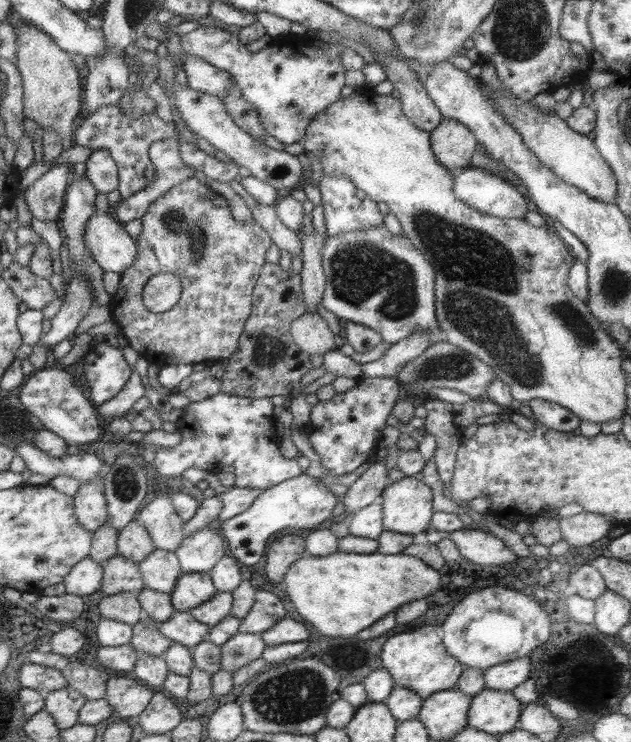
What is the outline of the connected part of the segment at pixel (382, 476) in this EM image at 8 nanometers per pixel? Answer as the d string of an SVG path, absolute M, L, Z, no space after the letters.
M378 458L363 472L346 490L343 495L345 514L350 516L378 500L386 486L385 459Z

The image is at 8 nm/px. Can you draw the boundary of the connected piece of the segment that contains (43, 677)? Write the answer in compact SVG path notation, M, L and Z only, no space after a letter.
M37 664L21 666L19 684L23 688L37 690L41 698L45 698L51 690L59 690L59 688L67 688L68 686L61 671L45 668L45 666L37 666Z

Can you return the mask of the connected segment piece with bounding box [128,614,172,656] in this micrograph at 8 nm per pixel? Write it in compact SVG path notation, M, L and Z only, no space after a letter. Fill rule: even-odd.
M144 614L132 626L132 636L128 642L139 654L151 654L151 656L161 656L172 641L165 636L161 636L158 623Z

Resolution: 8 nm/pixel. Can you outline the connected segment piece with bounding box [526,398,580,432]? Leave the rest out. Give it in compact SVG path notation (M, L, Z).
M535 398L526 402L536 421L559 432L572 432L579 426L580 418L567 408Z

